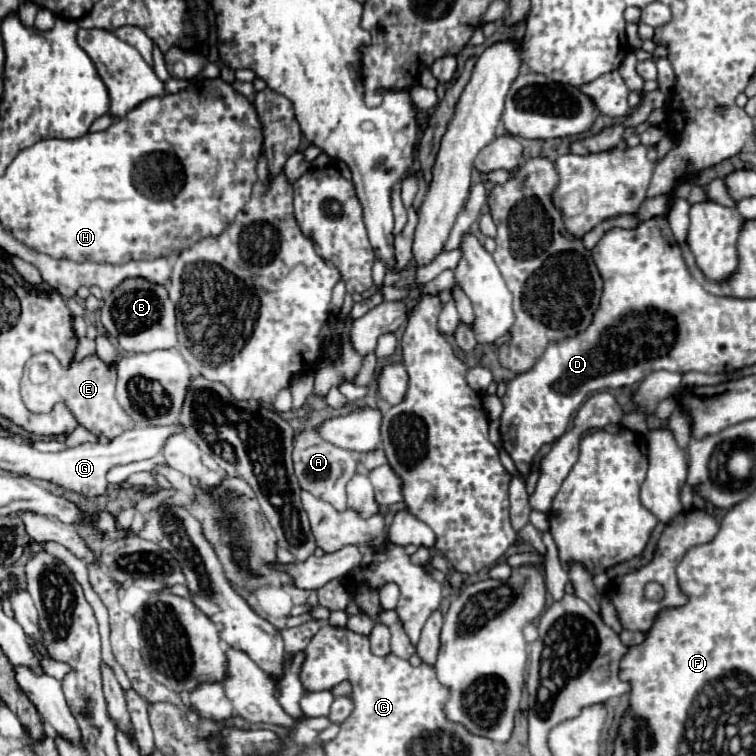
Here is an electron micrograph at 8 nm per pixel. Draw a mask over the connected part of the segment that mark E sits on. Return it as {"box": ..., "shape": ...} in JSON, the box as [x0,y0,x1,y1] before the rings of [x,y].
{"box":[21,353,133,439],"shape":[[[39,353],[25,365],[21,379],[21,397],[31,413],[49,413],[57,401],[65,401],[77,421],[93,435],[113,439],[127,429],[133,429],[131,417],[119,407],[115,399],[115,365],[105,365],[97,357],[87,357],[81,363],[73,361],[67,369],[51,353]]]}

